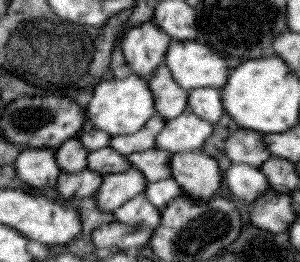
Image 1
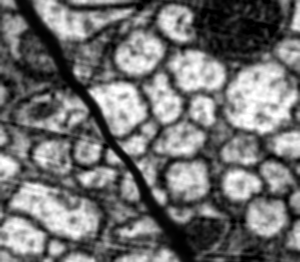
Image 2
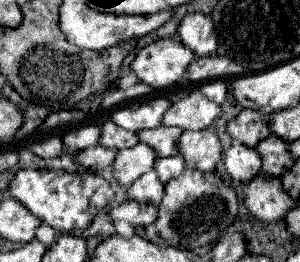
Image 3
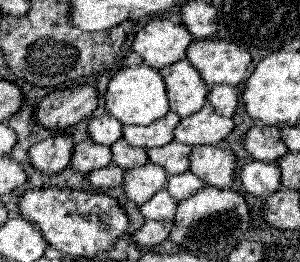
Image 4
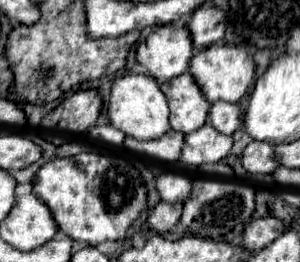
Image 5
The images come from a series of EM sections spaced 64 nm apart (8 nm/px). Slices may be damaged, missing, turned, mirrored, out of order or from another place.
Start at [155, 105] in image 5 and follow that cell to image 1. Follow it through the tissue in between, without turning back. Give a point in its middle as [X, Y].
[125, 108]

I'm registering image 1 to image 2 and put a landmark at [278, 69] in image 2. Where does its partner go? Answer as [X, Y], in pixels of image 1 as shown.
[288, 65]

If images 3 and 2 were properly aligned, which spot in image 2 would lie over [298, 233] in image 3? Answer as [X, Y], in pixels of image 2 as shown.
[299, 248]

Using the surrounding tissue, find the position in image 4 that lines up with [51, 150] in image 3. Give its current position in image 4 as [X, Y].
[52, 172]

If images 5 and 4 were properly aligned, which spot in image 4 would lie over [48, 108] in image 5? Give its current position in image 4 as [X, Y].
[53, 89]

